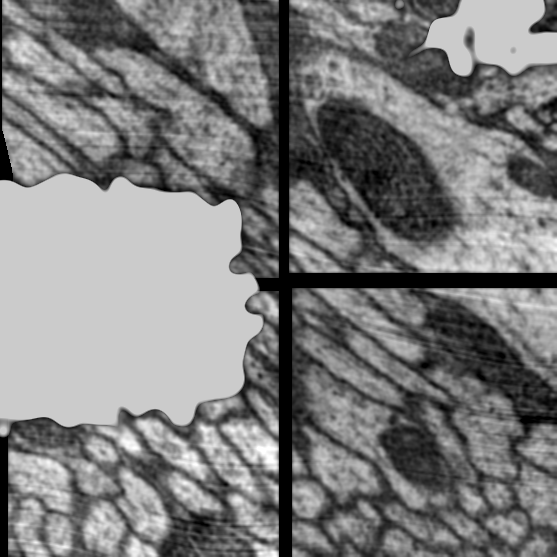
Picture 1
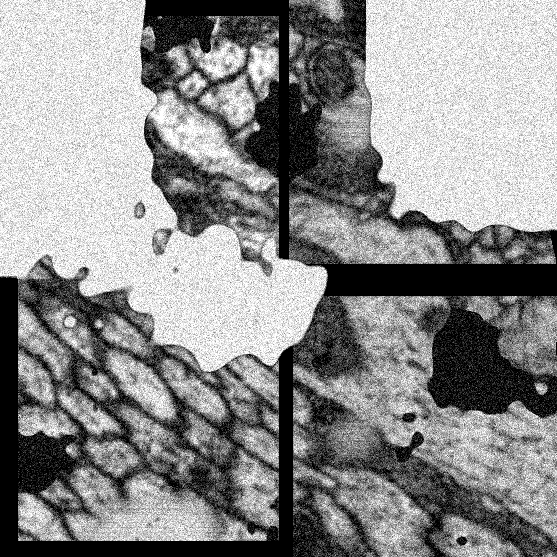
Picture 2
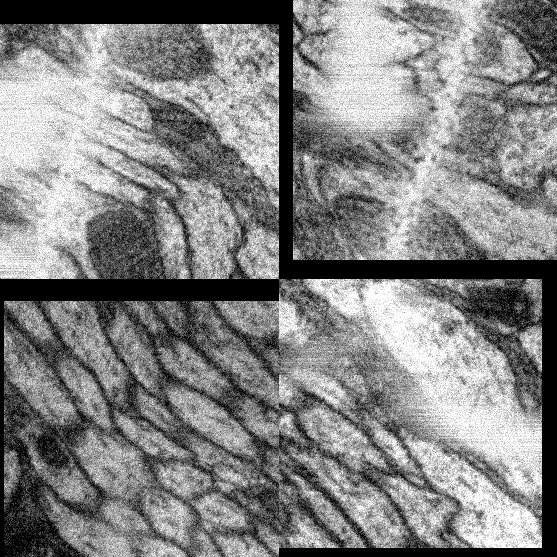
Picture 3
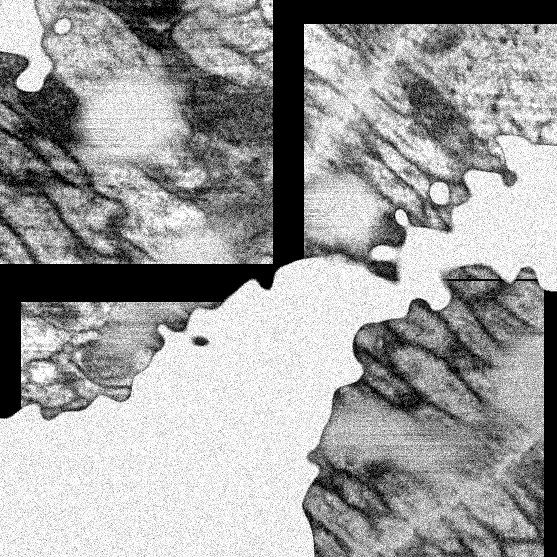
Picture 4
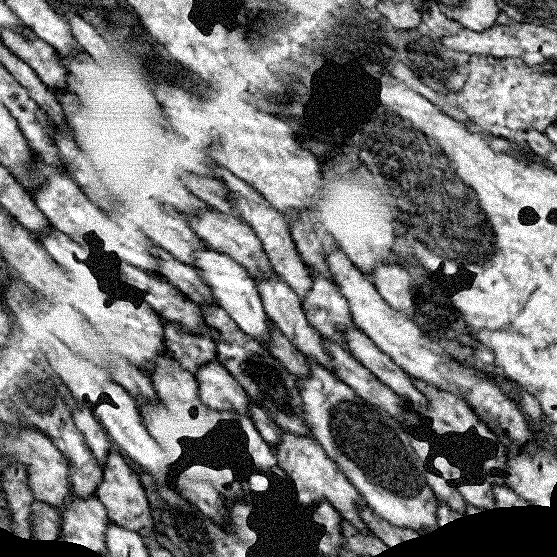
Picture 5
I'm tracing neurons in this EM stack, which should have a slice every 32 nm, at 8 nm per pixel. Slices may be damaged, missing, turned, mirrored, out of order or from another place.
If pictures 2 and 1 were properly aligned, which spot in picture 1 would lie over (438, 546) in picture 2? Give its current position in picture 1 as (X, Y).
(524, 453)

